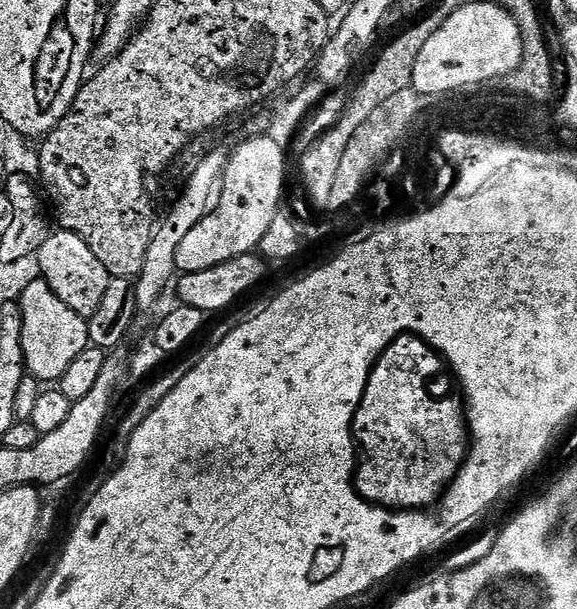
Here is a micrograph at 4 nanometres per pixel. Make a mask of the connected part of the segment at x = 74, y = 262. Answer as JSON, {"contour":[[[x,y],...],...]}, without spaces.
{"contour":[[[51,231],[44,246],[38,250],[37,258],[42,271],[41,279],[54,291],[56,298],[64,302],[64,306],[72,306],[76,314],[87,318],[96,314],[100,301],[104,299],[104,290],[108,290],[112,278],[108,270],[104,270],[104,262],[100,262],[100,258],[88,250],[88,242],[84,242],[84,238],[71,232]]]}

